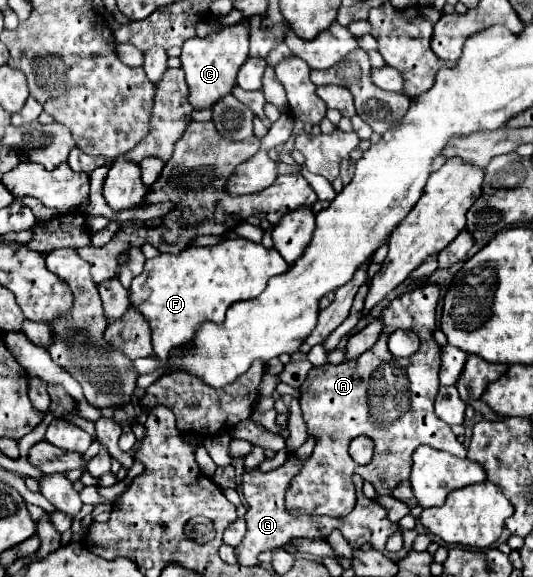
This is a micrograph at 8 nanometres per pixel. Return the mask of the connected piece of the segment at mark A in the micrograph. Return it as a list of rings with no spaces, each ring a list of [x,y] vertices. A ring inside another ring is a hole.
[[[427,284],[427,286],[415,288],[413,292],[401,294],[399,298],[391,300],[387,308],[383,308],[383,312],[381,312],[383,332],[371,350],[367,350],[359,358],[347,360],[339,366],[327,364],[327,366],[311,368],[311,372],[307,374],[305,382],[299,388],[299,392],[301,392],[299,402],[301,402],[303,418],[305,418],[307,428],[309,428],[309,436],[317,438],[317,446],[315,446],[315,452],[305,460],[299,474],[295,474],[295,478],[291,480],[291,486],[289,486],[287,496],[285,496],[287,512],[305,514],[305,516],[335,516],[335,518],[347,516],[355,508],[355,500],[357,500],[355,484],[351,478],[353,474],[365,476],[365,480],[371,482],[379,494],[383,494],[383,496],[391,494],[399,482],[409,478],[411,464],[413,464],[411,456],[413,456],[415,448],[421,444],[451,452],[459,458],[467,456],[467,448],[457,440],[451,426],[445,424],[443,420],[439,420],[439,416],[435,414],[435,408],[433,408],[435,396],[439,392],[439,362],[441,362],[439,360],[441,346],[433,338],[433,332],[437,330],[437,318],[435,318],[437,302],[439,302],[439,286],[437,284]],[[397,328],[417,328],[417,336],[421,340],[421,346],[409,358],[397,358],[387,350],[387,338]],[[361,434],[369,436],[375,442],[375,456],[367,466],[353,462],[353,458],[347,452],[349,442]],[[379,476],[385,476],[385,482],[381,482]]]

